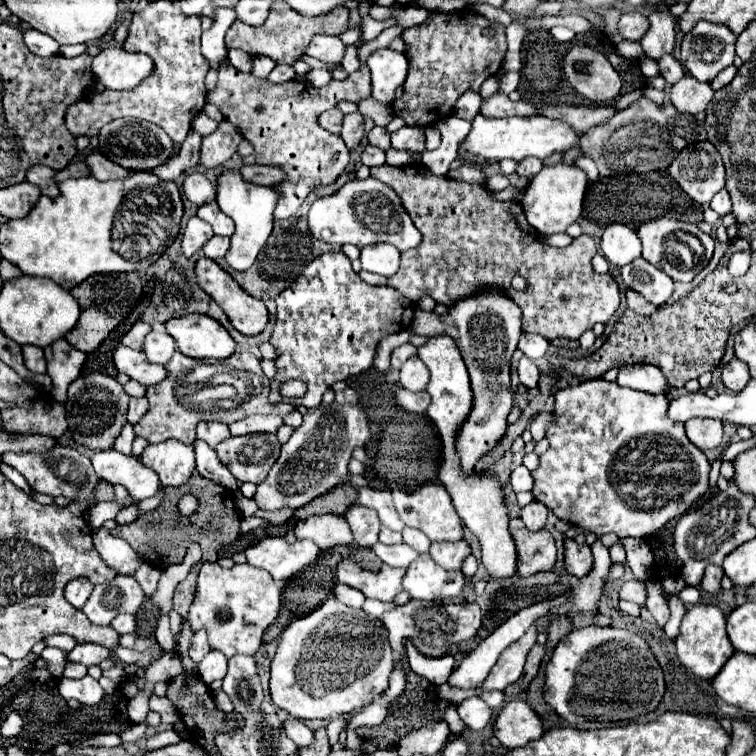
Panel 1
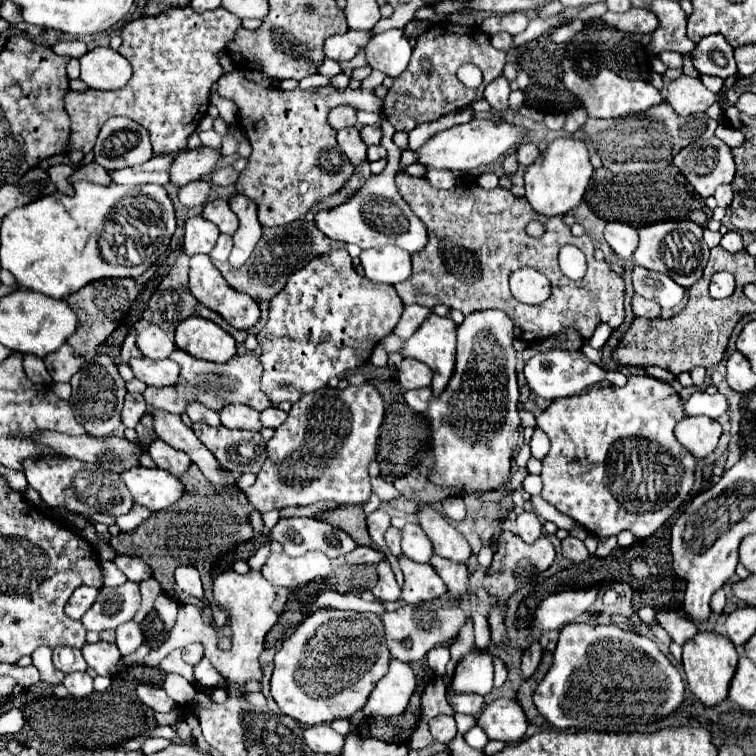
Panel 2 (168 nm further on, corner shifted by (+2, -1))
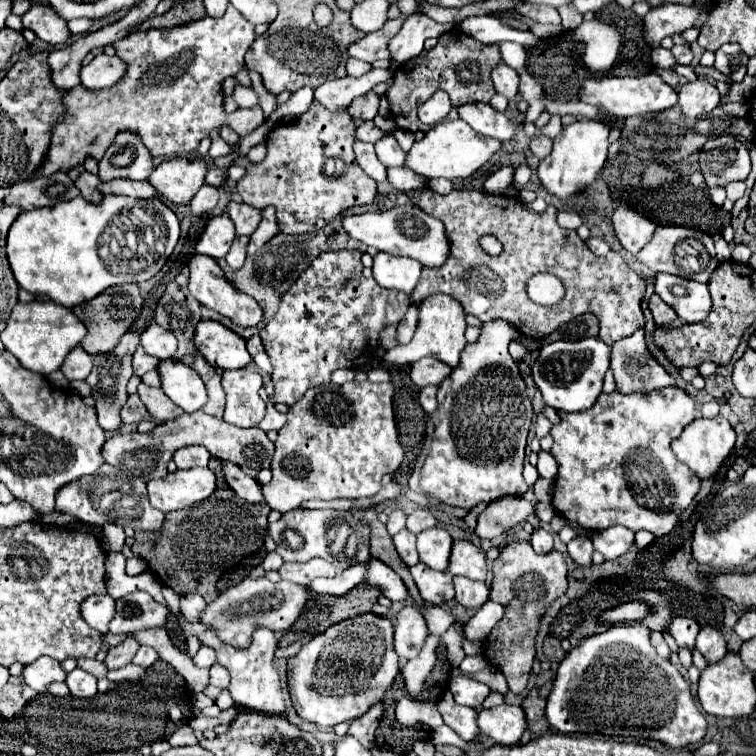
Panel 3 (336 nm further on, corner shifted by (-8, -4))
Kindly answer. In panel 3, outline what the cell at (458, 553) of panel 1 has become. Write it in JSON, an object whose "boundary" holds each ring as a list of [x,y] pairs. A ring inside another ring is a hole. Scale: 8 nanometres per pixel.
{"boundary":[[[455,576],[453,582],[455,582],[455,600],[465,608],[477,610],[489,600],[489,588],[485,586],[485,582],[469,580],[463,576]]]}

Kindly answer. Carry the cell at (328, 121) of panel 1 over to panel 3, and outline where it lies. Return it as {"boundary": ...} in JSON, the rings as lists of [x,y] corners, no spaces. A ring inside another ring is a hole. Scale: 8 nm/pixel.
{"boundary":[[[371,90],[365,96],[359,96],[351,102],[349,114],[355,120],[373,120],[377,116],[377,108],[379,108],[379,96]]]}

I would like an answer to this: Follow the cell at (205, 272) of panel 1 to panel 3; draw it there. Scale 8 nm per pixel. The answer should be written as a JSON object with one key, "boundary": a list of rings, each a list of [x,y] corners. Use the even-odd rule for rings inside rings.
{"boundary":[[[195,254],[189,262],[189,268],[191,268],[189,290],[191,290],[191,294],[197,302],[201,302],[203,306],[231,318],[237,326],[243,326],[243,328],[257,326],[263,320],[263,310],[259,308],[259,304],[255,300],[251,300],[251,296],[247,296],[243,292],[237,292],[231,282],[223,280],[223,270],[219,268],[219,264],[213,258],[203,256],[203,254]]]}

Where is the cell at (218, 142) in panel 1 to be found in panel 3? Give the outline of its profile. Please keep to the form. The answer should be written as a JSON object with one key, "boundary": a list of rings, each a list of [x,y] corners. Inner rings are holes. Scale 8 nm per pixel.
{"boundary":[[[179,156],[153,168],[149,184],[173,204],[189,204],[205,180],[207,164],[201,158]]]}

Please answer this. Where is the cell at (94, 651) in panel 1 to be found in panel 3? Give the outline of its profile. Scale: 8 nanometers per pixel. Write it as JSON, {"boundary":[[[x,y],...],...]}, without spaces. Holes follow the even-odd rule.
{"boundary":[[[125,638],[121,644],[109,648],[107,652],[107,658],[105,658],[105,664],[109,670],[115,670],[115,668],[121,668],[121,666],[127,666],[131,662],[131,658],[135,656],[135,652],[139,650],[139,642],[135,638]]]}

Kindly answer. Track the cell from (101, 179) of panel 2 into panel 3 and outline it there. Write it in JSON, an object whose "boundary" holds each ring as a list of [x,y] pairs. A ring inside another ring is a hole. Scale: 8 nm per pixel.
{"boundary":[[[111,180],[111,182],[103,182],[99,186],[99,190],[103,194],[115,194],[115,196],[131,196],[131,198],[157,198],[159,194],[155,192],[155,188],[149,182],[135,182],[135,180]]]}

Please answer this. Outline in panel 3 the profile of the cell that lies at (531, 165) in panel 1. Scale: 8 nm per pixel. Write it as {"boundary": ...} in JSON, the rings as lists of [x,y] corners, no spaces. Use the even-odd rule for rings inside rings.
{"boundary":[[[535,136],[535,138],[531,138],[531,142],[529,142],[531,152],[533,152],[539,160],[545,158],[545,156],[551,152],[551,146],[553,146],[553,140],[547,138],[547,136]]]}

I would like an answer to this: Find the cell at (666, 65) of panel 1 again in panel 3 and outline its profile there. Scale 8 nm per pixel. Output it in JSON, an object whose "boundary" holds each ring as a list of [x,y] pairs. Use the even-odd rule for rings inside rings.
{"boundary":[[[683,44],[683,46],[673,46],[671,48],[671,52],[675,54],[675,58],[677,58],[677,64],[691,64],[691,60],[693,60],[693,50],[691,50],[691,46],[689,44]]]}

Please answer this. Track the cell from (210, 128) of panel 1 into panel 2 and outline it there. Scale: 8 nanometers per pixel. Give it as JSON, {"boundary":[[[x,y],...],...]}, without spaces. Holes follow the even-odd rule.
{"boundary":[[[215,129],[201,131],[199,137],[201,137],[201,143],[203,143],[205,147],[211,147],[211,149],[219,149],[219,147],[221,147],[221,135],[219,135]]]}

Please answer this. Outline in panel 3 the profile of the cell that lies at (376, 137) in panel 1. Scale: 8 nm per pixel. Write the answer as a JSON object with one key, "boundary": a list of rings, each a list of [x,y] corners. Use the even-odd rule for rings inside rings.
{"boundary":[[[369,120],[369,122],[361,122],[359,126],[357,126],[357,134],[355,134],[355,138],[357,140],[361,140],[361,142],[371,142],[371,144],[375,144],[379,138],[383,138],[385,134],[373,124],[373,120]]]}

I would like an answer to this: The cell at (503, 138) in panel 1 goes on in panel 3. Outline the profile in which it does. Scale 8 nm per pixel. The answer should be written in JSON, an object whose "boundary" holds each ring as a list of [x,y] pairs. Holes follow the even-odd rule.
{"boundary":[[[443,120],[443,122],[435,124],[429,132],[425,132],[423,140],[419,140],[411,146],[411,150],[407,152],[405,166],[427,180],[431,180],[431,178],[457,180],[457,178],[469,178],[471,174],[475,174],[497,152],[499,152],[499,140],[487,138],[487,136],[475,132],[463,120],[453,120],[453,122]]]}

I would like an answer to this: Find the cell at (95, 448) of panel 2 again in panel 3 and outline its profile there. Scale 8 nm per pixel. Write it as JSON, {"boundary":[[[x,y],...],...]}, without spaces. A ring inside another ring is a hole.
{"boundary":[[[197,410],[193,414],[185,412],[175,420],[161,422],[155,426],[155,430],[147,434],[135,432],[135,434],[111,436],[103,446],[103,456],[111,466],[119,468],[121,472],[147,482],[151,478],[163,478],[167,474],[167,464],[173,458],[175,450],[191,444],[205,446],[213,456],[237,464],[251,476],[257,476],[261,468],[269,468],[273,458],[273,442],[261,428],[235,428],[221,418],[205,414],[203,410]]]}

